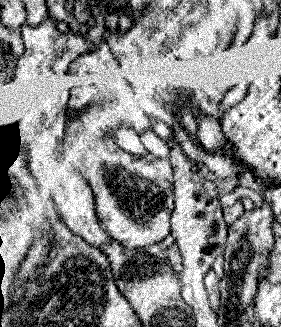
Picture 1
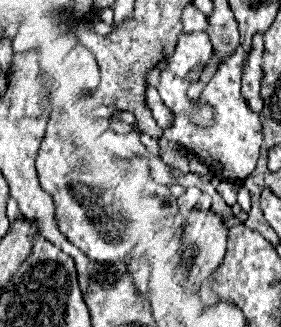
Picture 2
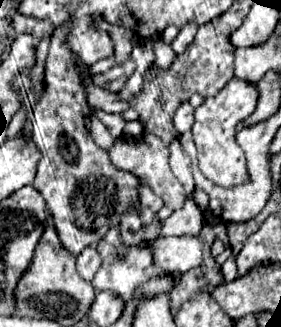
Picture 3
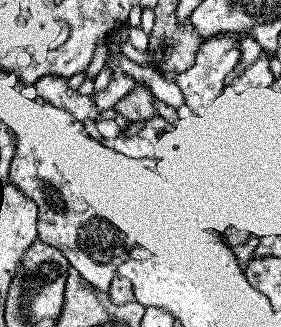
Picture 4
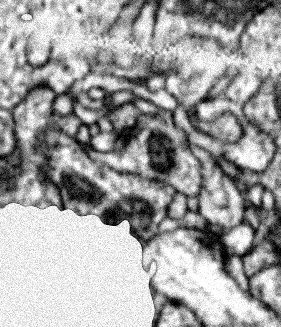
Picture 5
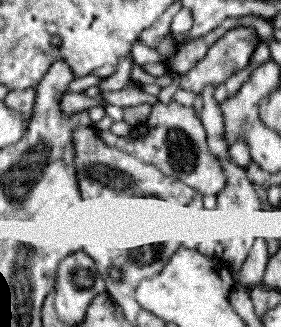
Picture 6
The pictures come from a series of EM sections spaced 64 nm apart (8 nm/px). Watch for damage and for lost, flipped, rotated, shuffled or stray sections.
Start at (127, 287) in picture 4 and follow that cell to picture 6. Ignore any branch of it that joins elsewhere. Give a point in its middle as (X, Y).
(146, 320)

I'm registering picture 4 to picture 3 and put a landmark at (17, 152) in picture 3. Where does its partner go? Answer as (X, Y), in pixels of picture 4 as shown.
(8, 218)

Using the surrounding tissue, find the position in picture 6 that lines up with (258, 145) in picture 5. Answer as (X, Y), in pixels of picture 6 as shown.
(273, 147)

